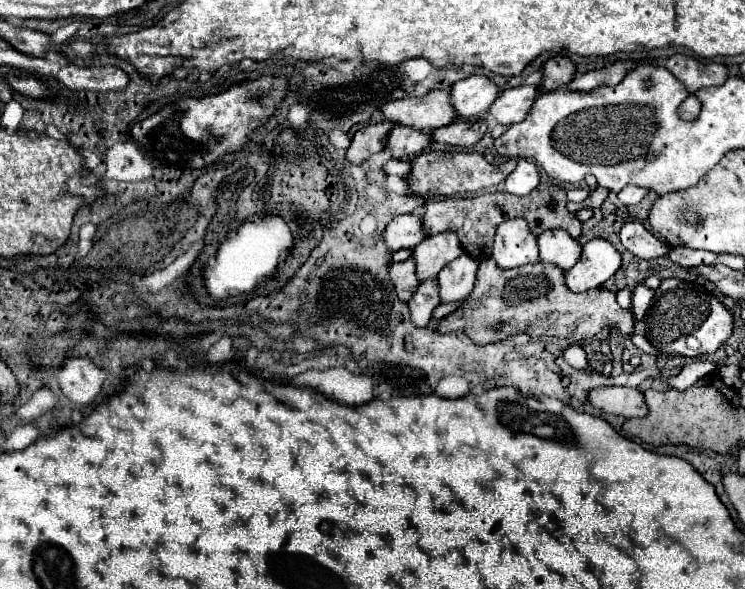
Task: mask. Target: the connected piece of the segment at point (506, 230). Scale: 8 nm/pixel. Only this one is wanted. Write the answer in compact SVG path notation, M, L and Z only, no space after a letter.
M507 219L497 227L493 259L501 269L513 269L537 263L537 237L529 231L525 219Z

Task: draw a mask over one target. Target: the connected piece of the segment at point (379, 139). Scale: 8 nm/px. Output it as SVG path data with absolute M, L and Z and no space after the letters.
M389 121L361 127L351 139L351 145L345 153L345 161L351 165L361 165L369 155L383 151L385 149L385 135L393 127L395 127L395 123L389 123Z

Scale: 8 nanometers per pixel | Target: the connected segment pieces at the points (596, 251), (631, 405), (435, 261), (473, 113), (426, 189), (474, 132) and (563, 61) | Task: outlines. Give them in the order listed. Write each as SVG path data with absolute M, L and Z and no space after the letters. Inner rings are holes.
M591 239L583 245L575 267L565 273L565 285L575 293L597 289L617 273L619 265L621 255L609 241Z
M599 387L589 393L589 403L605 413L631 417L645 417L647 407L643 393L631 387Z
M439 233L423 239L411 249L411 259L415 261L419 281L435 279L437 273L461 253L463 247L455 233Z
M471 75L467 79L457 81L451 87L449 103L459 113L459 117L473 119L485 113L485 107L493 103L493 99L499 95L499 89L495 83L483 75Z
M429 151L421 153L411 161L411 171L407 173L407 185L411 189L411 195L421 197L451 197L451 195L467 195L481 189L491 189L505 181L505 177L515 169L517 159L509 159L501 165L487 163L479 153L465 153L465 151L453 151L453 153L441 153L441 151Z
M477 119L477 121L455 121L451 125L435 129L431 133L431 137L437 143L471 147L485 135L485 131L487 131L487 123L483 119Z
M551 57L543 69L539 91L557 89L559 79L561 79L561 87L565 87L565 83L569 83L569 79L573 79L573 75L575 75L575 65L567 57Z

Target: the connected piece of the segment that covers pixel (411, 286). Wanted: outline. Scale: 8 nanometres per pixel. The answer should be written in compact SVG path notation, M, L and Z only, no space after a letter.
M407 259L403 263L393 263L389 267L389 277L391 277L391 283L397 291L397 297L401 301L409 301L413 291L417 289L417 277L415 277L415 267L413 267L413 261Z

